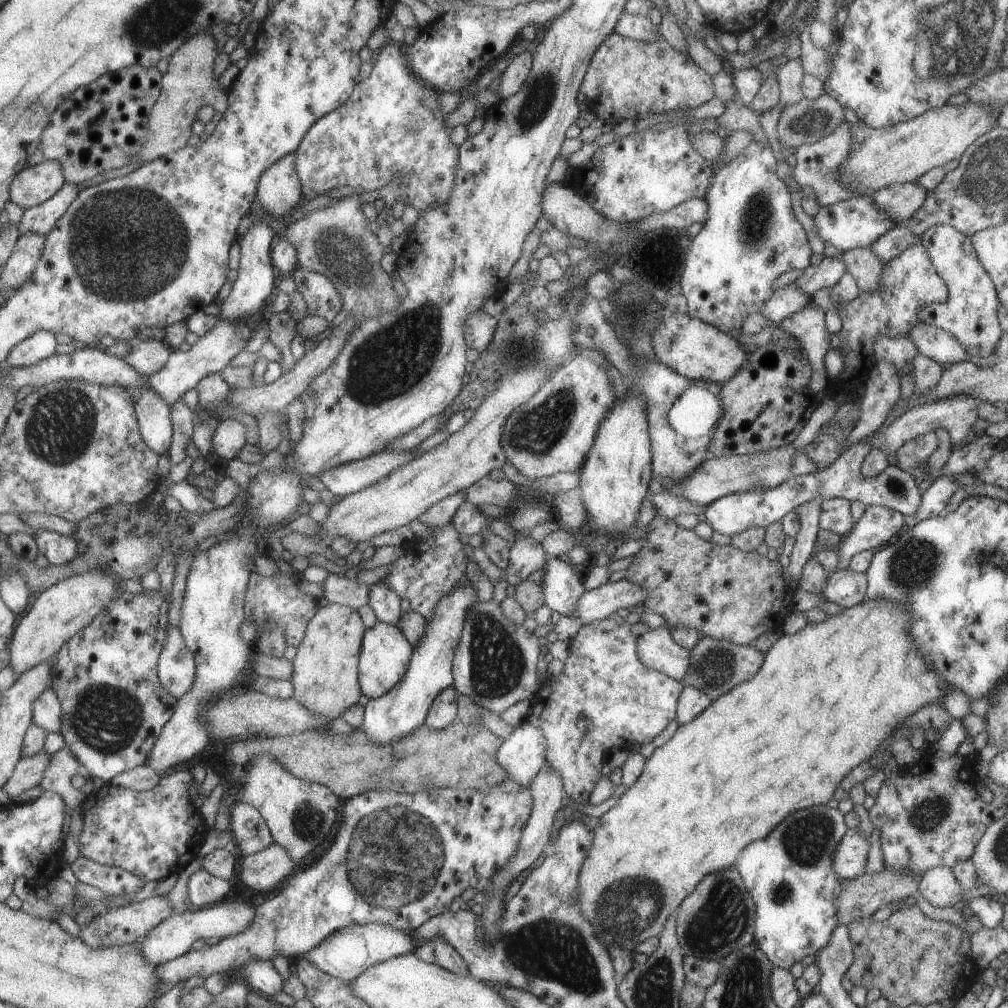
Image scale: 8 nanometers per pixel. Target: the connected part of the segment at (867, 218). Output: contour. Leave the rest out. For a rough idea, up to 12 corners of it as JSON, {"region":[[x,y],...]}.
{"region":[[870,196],[821,206],[812,218],[824,245],[869,247],[896,226]]}

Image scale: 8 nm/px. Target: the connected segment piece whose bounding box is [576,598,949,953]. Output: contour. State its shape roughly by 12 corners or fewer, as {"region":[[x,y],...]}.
{"region":[[866,600],[784,634],[599,818],[576,906],[658,937],[949,686]]}

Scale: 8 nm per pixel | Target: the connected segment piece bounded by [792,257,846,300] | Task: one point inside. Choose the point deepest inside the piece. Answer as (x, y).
(827, 273)

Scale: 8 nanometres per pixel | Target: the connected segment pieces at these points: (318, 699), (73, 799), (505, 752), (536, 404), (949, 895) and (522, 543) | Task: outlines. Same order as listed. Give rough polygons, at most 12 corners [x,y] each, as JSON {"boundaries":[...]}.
{"boundaries":[[[313,614],[292,660],[293,699],[327,720],[357,703],[364,625]],[[66,744],[57,750],[38,787],[55,792],[71,811],[86,798],[71,786],[80,763]],[[524,721],[497,748],[507,779],[528,788],[546,763],[542,733]],[[578,347],[507,416],[507,464],[579,472],[616,400],[600,351]],[[951,868],[923,873],[917,892],[936,909],[964,895]],[[517,537],[503,572],[515,586],[543,569],[548,556],[540,542]]]}

